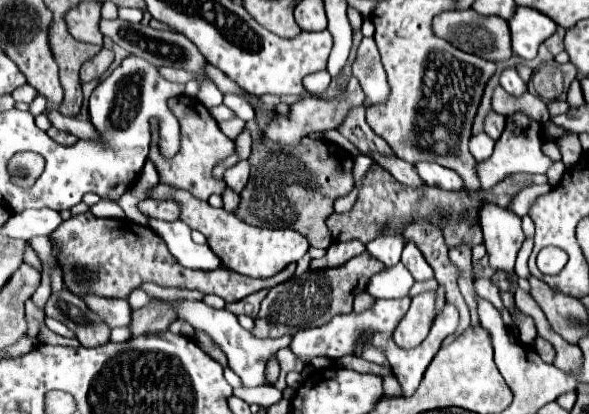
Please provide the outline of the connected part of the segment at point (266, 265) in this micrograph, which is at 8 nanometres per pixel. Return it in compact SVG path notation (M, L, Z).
M161 183L153 189L151 197L173 197L181 205L181 219L185 219L191 229L197 229L207 237L209 247L221 259L221 263L247 277L273 277L275 273L285 269L285 265L299 261L309 249L309 241L293 229L263 229L247 225L235 213L215 209L207 201L197 201L191 193L167 189L167 185Z

